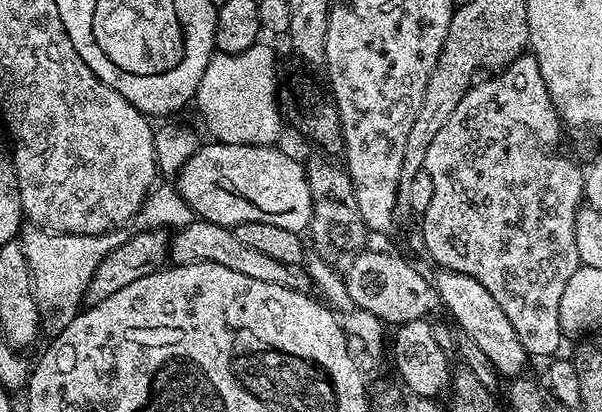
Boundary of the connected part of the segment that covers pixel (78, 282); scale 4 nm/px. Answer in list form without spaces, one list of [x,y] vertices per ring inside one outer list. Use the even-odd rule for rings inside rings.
[[[35,225],[25,226],[21,230],[18,242],[22,245],[22,253],[26,253],[26,265],[30,265],[32,292],[45,312],[52,311],[53,332],[66,329],[66,325],[74,321],[94,269],[98,269],[98,265],[102,265],[102,257],[118,249],[125,238],[125,232],[120,229],[108,231],[104,235],[57,235],[55,231],[46,231]]]

